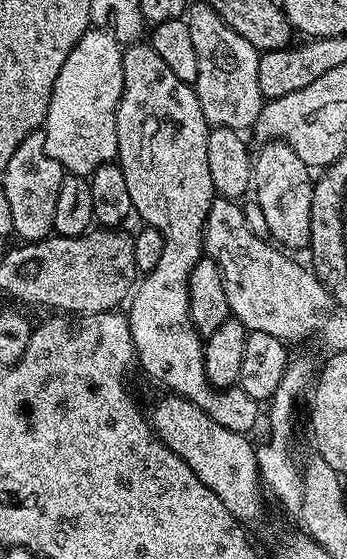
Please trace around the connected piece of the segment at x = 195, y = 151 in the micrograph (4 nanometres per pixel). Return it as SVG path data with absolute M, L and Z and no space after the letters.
M149 43L127 44L122 50L122 66L124 67L124 87L122 88L122 98L118 104L118 118L116 119L116 127L118 128L118 155L116 164L124 171L124 179L128 182L128 195L132 198L132 210L143 217L145 224L151 229L158 229L160 235L164 239L164 251L160 255L160 263L156 263L156 267L152 267L152 271L145 274L137 282L136 288L133 290L132 296L129 298L128 316L130 319L130 330L132 331L132 343L134 344L134 356L137 364L142 365L142 369L150 377L155 377L162 385L167 385L171 394L184 397L200 410L207 413L216 423L220 423L221 427L228 428L229 431L238 432L240 434L250 435L254 428L258 425L258 409L259 402L252 399L252 395L248 395L240 387L233 389L216 389L212 383L208 383L208 375L204 371L204 338L201 333L196 331L196 327L190 318L188 311L188 279L192 275L192 267L196 267L196 263L204 255L202 247L202 232L206 230L206 220L208 219L208 211L212 207L216 196L214 184L212 183L212 175L208 175L208 135L211 126L207 125L204 119L204 111L200 107L200 99L194 94L193 85L184 83L180 79L176 79L176 75L172 75L172 71L164 64L164 59L160 59L160 55L156 55L156 51Z

